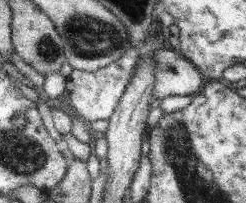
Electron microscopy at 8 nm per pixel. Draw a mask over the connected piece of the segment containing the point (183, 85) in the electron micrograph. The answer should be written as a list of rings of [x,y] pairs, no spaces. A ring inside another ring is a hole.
[[[161,45],[161,49],[156,49],[152,55],[155,62],[153,62],[153,75],[157,77],[156,87],[153,88],[153,98],[163,99],[172,95],[194,95],[201,91],[203,85],[203,77],[199,75],[199,71],[195,69],[196,65],[175,51],[169,45]]]

